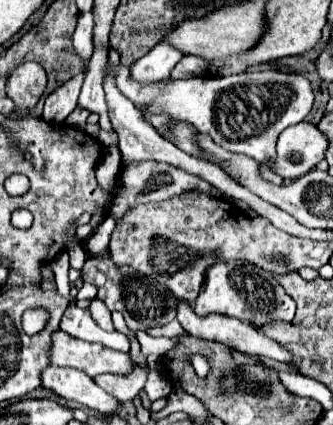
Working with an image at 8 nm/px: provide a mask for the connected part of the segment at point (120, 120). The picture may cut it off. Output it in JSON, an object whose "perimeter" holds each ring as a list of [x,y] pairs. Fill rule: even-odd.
{"perimeter":[[[108,69],[108,79],[104,79],[104,91],[106,91],[106,103],[108,103],[108,111],[110,111],[110,123],[114,127],[114,131],[120,135],[120,143],[118,143],[118,149],[120,149],[120,155],[122,155],[122,163],[132,163],[132,161],[146,161],[146,159],[152,159],[152,161],[164,161],[164,163],[170,163],[174,167],[180,167],[192,175],[198,175],[200,179],[208,181],[210,185],[214,185],[216,189],[224,191],[226,195],[230,195],[232,199],[238,199],[238,201],[244,201],[246,205],[248,203],[254,203],[254,193],[250,193],[248,189],[240,187],[236,181],[232,181],[220,167],[216,167],[214,163],[208,163],[204,159],[194,159],[194,155],[188,155],[184,153],[182,149],[178,149],[176,145],[172,145],[170,141],[166,141],[164,137],[160,137],[154,127],[150,127],[150,123],[144,123],[140,111],[134,107],[134,103],[130,103],[130,99],[124,99],[124,95],[120,95],[120,91],[116,91],[116,85],[114,85],[114,77],[112,77],[112,71]]]}

